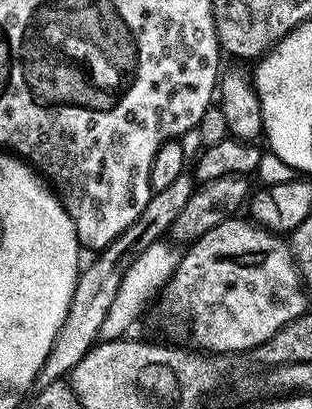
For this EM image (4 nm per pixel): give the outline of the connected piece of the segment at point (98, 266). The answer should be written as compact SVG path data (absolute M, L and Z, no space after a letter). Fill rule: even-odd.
M186 172L174 179L170 186L162 191L153 193L150 201L142 214L120 235L114 239L113 243L101 250L89 266L88 264L81 270L80 277L76 281L75 293L71 299L71 306L68 308L66 319L55 337L54 347L51 348L50 355L39 369L38 375L32 384L33 392L46 389L48 385L63 380L80 362L85 353L99 340L100 329L116 291L120 285L123 273L135 258L137 248L144 249L154 241L163 238L172 228L173 221L181 214L182 209L189 202L190 195L196 186L195 178ZM136 243L138 244L136 245ZM131 251L131 253L130 253Z

